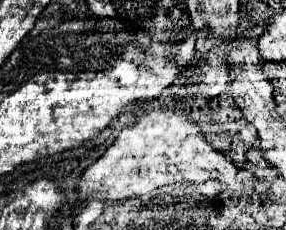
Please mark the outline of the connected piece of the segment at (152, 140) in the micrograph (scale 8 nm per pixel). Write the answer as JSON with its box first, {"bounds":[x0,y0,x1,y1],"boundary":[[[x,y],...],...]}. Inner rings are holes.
{"bounds":[77,94,269,202],"boundary":[[[169,94],[163,104],[137,104],[135,122],[123,128],[105,154],[81,174],[77,184],[77,200],[89,200],[95,194],[101,200],[125,202],[173,182],[201,184],[207,180],[219,180],[233,192],[253,190],[257,194],[269,194],[269,188],[249,170],[239,170],[229,156],[213,150],[211,144],[207,144],[199,124],[189,120],[185,102],[175,94]]]}

